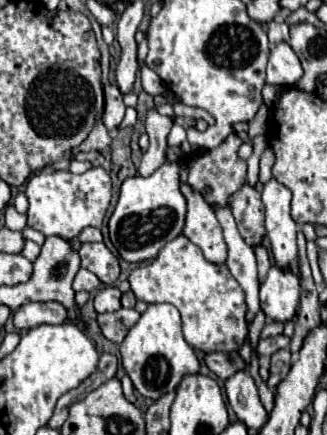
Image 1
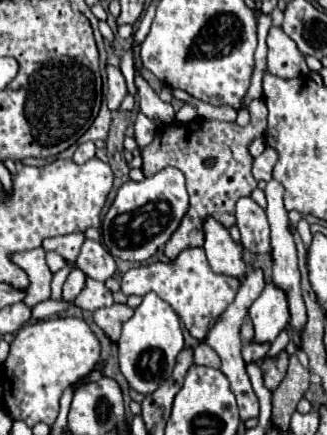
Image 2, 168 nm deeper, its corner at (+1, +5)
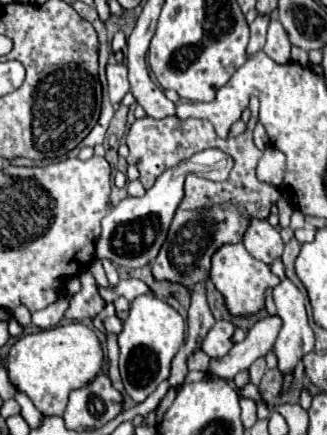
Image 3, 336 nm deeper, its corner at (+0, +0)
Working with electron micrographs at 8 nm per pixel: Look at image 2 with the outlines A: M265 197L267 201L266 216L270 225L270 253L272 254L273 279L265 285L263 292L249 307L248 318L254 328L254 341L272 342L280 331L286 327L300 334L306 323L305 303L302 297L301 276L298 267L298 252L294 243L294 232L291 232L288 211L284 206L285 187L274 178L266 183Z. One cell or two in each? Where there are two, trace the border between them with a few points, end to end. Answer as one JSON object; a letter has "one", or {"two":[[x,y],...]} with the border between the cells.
{"A":{"two":[[272,282],[286,295],[289,326]]}}

